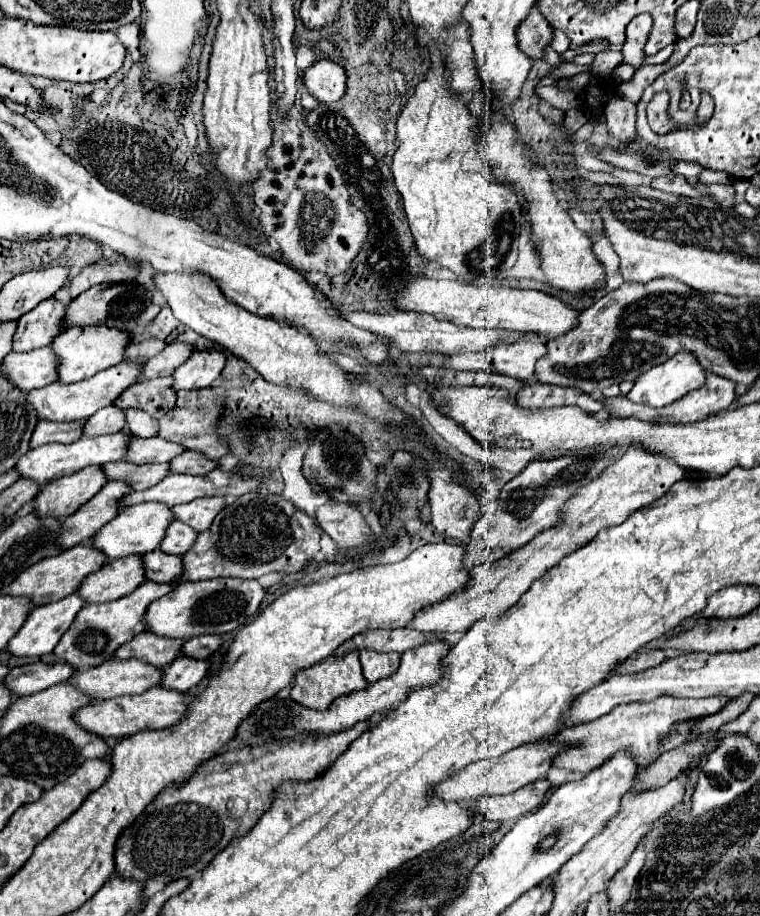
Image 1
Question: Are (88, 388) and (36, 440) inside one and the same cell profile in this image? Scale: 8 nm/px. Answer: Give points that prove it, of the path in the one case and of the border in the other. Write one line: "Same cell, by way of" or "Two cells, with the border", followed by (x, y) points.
Two cells, with the border (38, 420), (47, 420), (61, 423), (86, 420)

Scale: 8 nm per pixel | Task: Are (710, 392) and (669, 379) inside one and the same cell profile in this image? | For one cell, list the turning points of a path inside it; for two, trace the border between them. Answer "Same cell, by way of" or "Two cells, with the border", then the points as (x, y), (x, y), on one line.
Two cells, with the border (627, 396), (627, 399), (633, 403), (643, 404), (652, 408), (669, 406), (671, 403), (681, 400), (690, 392), (700, 389), (705, 384), (706, 371)

